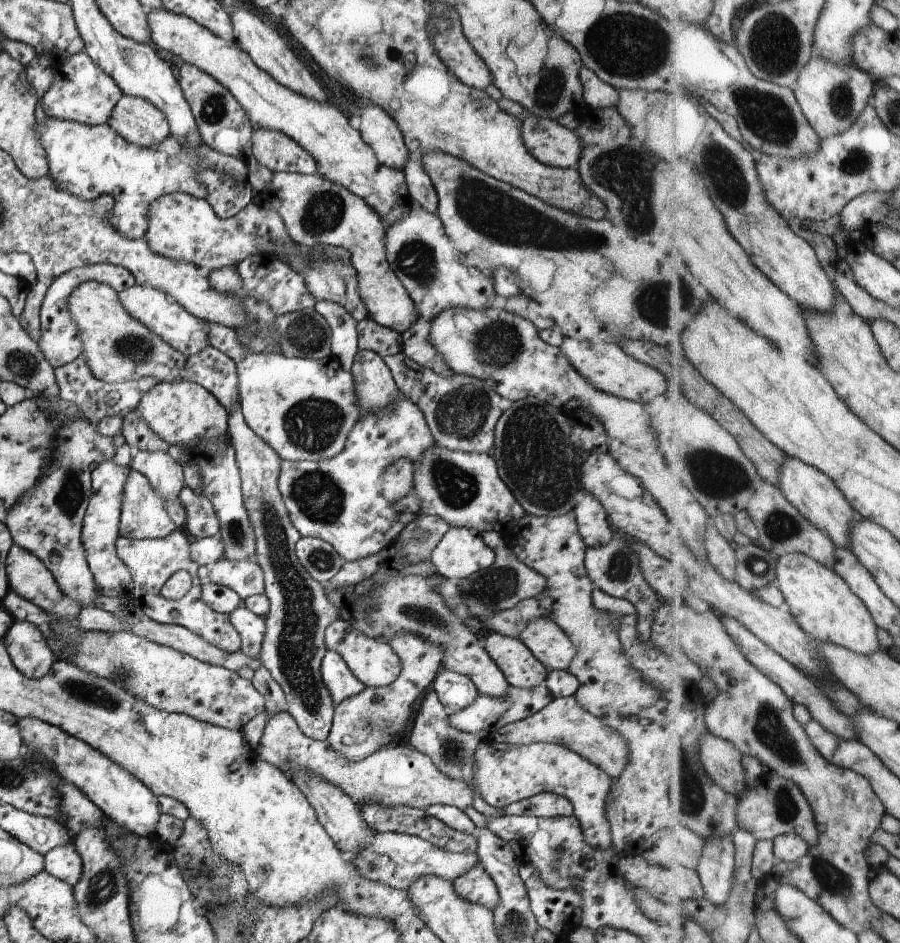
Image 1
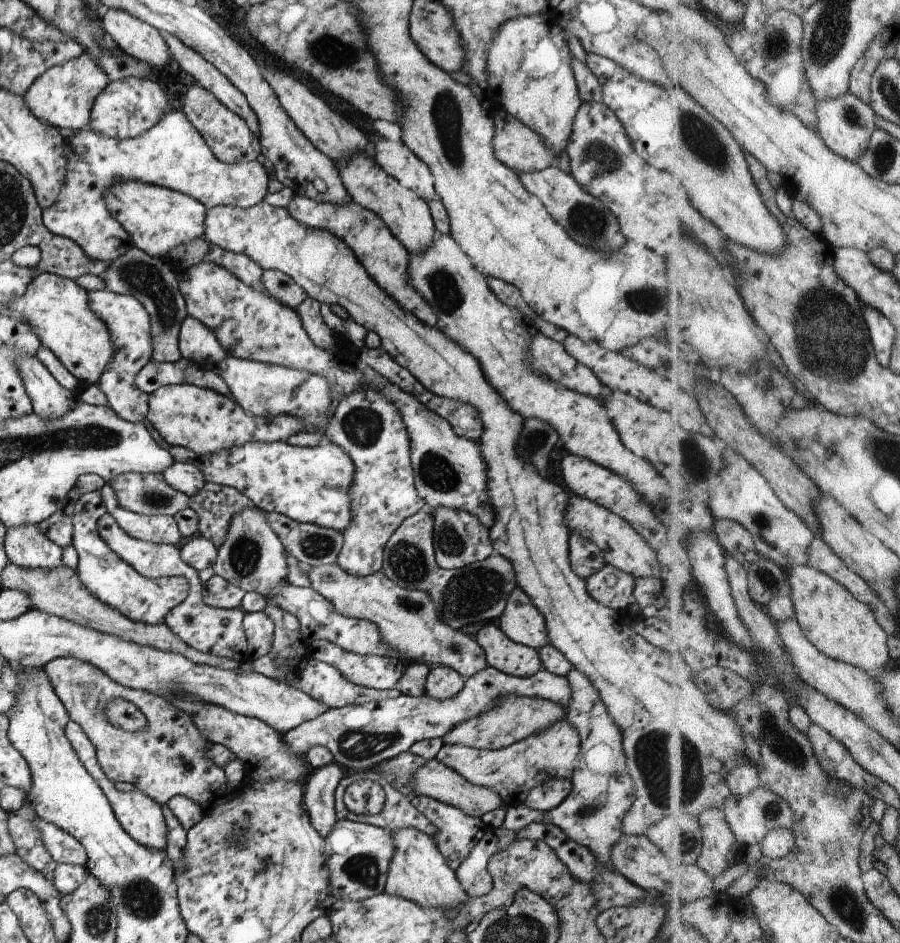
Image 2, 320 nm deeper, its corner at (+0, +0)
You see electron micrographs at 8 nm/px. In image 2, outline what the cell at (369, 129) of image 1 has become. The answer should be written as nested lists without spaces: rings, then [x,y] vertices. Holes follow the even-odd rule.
[[[381,138],[372,147],[373,159],[379,168],[393,177],[403,188],[412,190],[428,203],[436,198],[433,177],[428,166],[401,141]]]

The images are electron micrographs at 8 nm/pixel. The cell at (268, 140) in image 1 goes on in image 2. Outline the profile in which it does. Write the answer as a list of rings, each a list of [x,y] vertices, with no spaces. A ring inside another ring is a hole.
[[[160,33],[173,60],[190,74],[197,86],[210,92],[225,108],[240,116],[252,133],[257,134],[258,122],[249,108],[245,96],[231,84],[211,63],[208,63],[198,52],[177,40],[169,33]]]

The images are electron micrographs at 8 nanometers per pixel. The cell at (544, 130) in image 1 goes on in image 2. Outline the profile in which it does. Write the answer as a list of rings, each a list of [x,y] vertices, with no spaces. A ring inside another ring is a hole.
[[[502,112],[496,119],[492,147],[495,158],[519,173],[537,173],[555,165],[555,156],[527,125]]]

